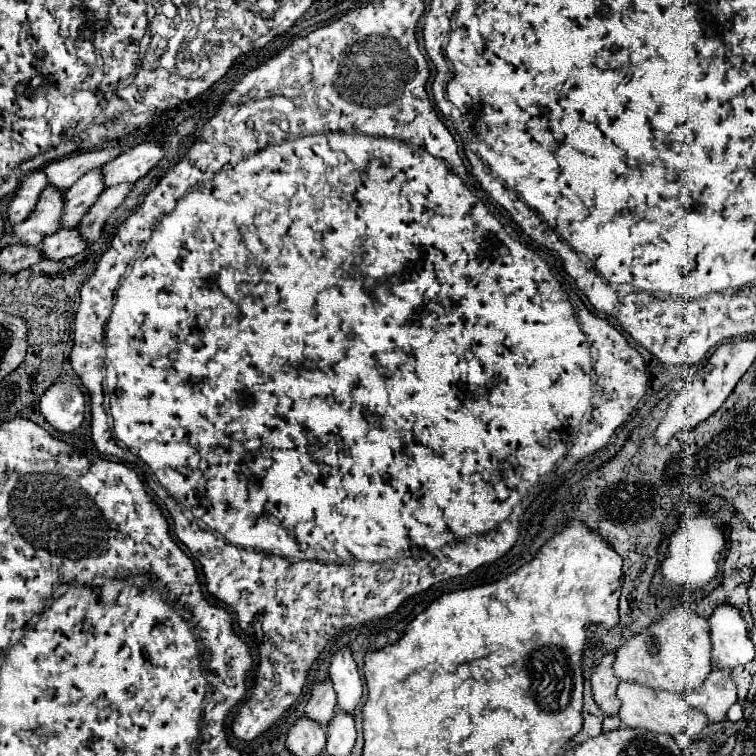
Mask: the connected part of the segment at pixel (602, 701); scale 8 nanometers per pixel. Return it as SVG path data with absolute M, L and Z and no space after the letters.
M607 653L601 657L599 665L593 669L591 675L591 687L593 687L593 699L597 701L599 709L613 717L619 713L619 699L617 699L617 677L613 675L613 653Z

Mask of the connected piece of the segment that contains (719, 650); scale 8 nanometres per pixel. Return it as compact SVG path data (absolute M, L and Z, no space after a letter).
M721 605L709 619L713 655L711 663L717 669L735 669L741 663L751 663L755 657L753 643L747 635L745 621L731 605Z

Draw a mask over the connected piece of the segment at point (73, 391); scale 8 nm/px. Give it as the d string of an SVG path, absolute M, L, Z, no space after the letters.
M71 383L51 385L39 401L43 417L59 431L73 431L85 417L85 393Z

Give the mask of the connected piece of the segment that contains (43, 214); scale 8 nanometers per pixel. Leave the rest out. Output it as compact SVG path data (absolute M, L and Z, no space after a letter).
M49 185L35 207L35 211L19 225L13 227L15 239L19 243L27 245L41 245L41 241L61 229L61 213L63 213L63 203L65 203L65 191L63 189L53 189Z

